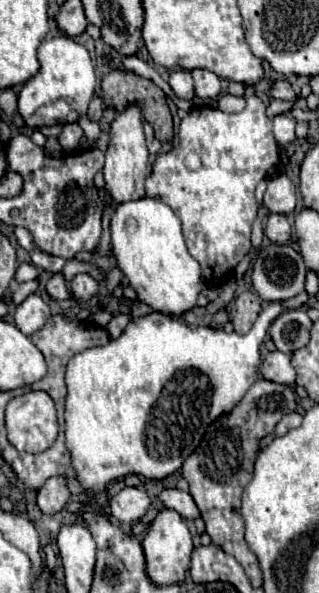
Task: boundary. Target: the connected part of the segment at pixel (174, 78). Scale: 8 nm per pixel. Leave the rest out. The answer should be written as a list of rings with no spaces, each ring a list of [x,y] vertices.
[[[177,69],[177,71],[171,71],[171,75],[169,75],[169,85],[171,85],[173,93],[175,93],[179,99],[193,101],[195,105],[199,105],[199,101],[201,101],[201,99],[195,95],[191,71],[187,71],[187,69]]]

